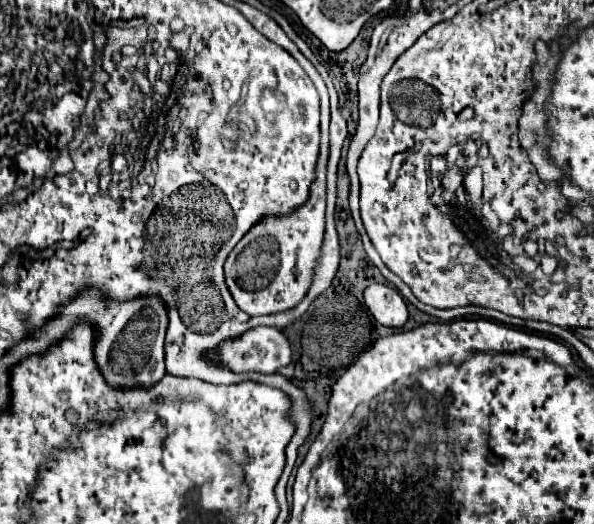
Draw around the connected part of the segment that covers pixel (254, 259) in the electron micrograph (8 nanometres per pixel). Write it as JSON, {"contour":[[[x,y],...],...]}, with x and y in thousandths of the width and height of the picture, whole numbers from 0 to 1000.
{"contour":[[[539,172],[539,302],[532,309],[532,347],[519,370],[519,385],[485,416],[451,412],[441,416],[424,439],[397,466],[377,504],[384,553],[394,565],[397,580],[414,599],[461,599],[485,588],[495,588],[522,550],[525,511],[539,485],[542,447],[545,447],[545,397],[549,397],[549,305],[552,305],[552,176]]]}

